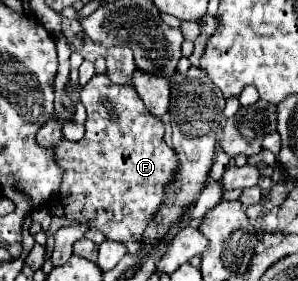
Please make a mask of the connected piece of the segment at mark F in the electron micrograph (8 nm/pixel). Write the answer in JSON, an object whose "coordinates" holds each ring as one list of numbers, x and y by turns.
{"coordinates":[[96,74,80,94,86,108,86,134,76,144,56,144,56,162,64,170,60,202,64,216,76,222,90,222,110,240,126,244,128,252,138,250,138,238,146,222,162,202,162,190,174,174,178,158,164,142,160,118,150,114,132,84,114,84,106,74]]}

